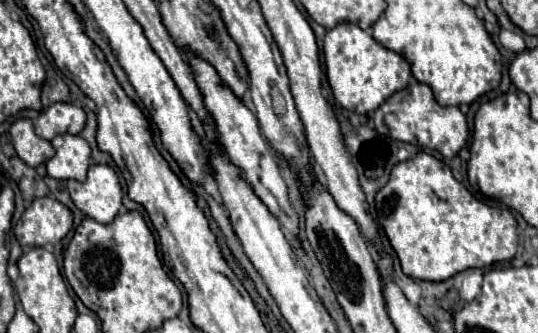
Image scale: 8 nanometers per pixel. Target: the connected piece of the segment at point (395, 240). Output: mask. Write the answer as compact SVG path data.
M426 152L392 168L388 184L376 194L376 208L378 222L410 278L442 282L468 268L512 260L518 248L514 214L478 202L442 160Z

